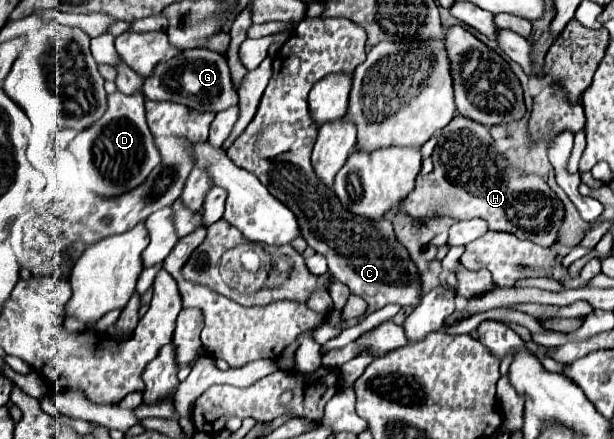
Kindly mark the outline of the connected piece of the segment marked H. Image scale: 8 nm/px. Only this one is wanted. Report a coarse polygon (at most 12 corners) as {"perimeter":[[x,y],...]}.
{"perimeter":[[488,127],[440,131],[434,171],[404,199],[482,217],[550,247],[564,207],[542,177],[492,159]]}

